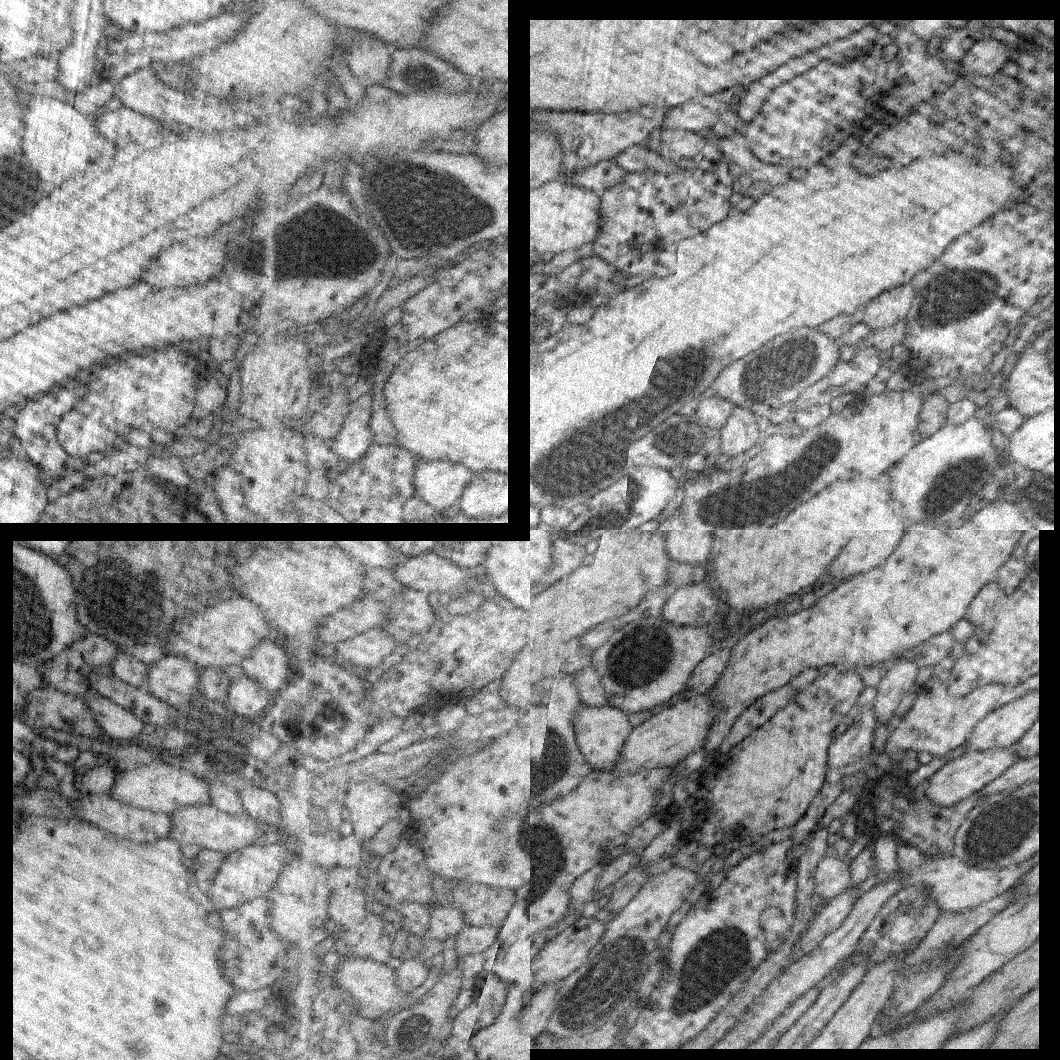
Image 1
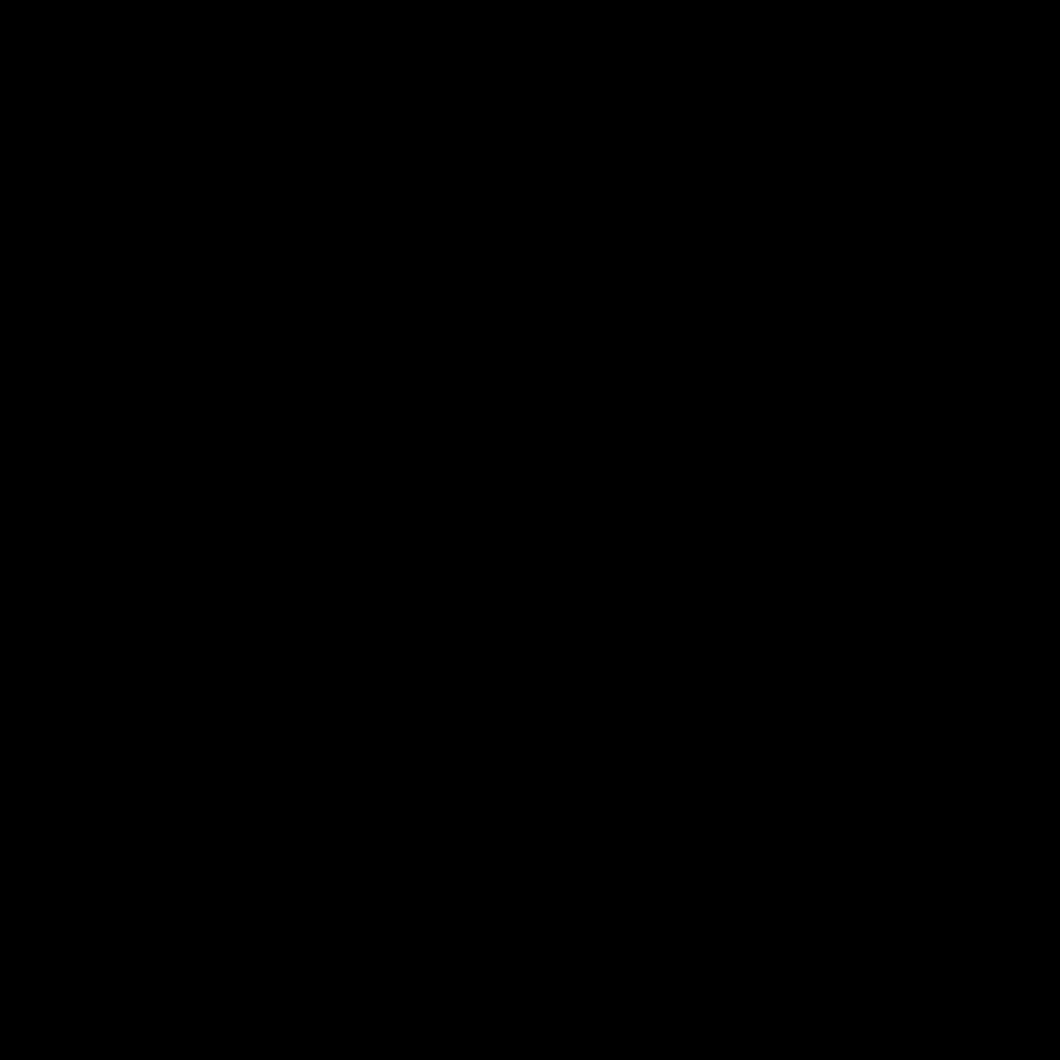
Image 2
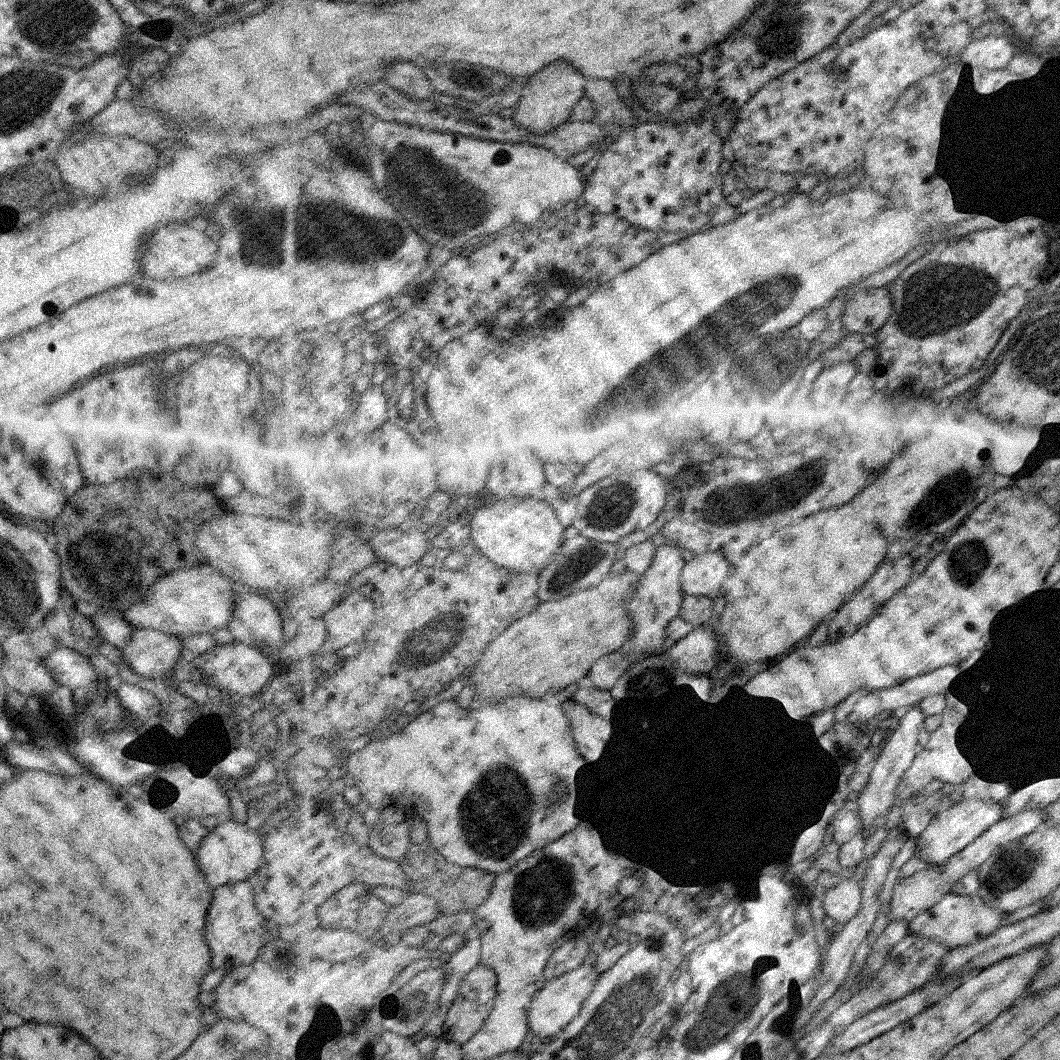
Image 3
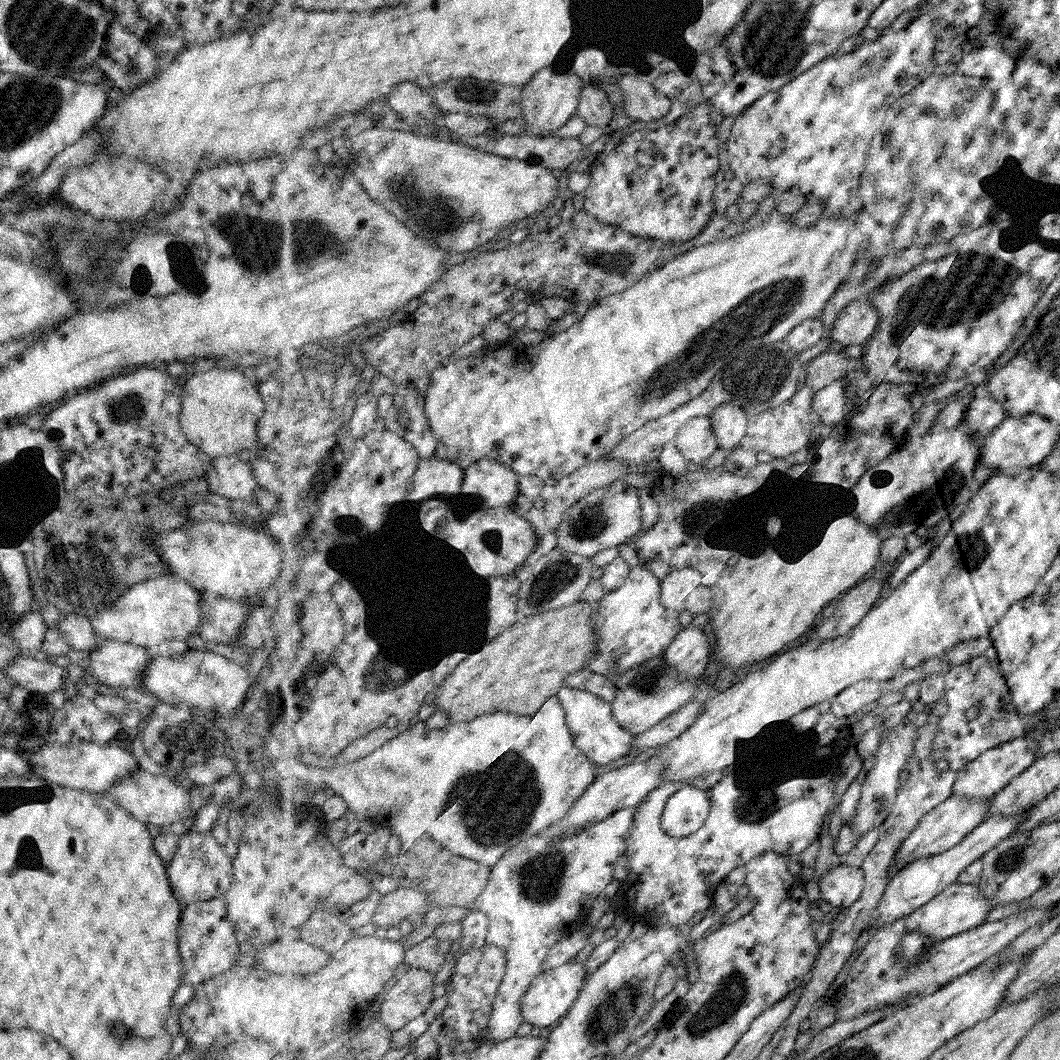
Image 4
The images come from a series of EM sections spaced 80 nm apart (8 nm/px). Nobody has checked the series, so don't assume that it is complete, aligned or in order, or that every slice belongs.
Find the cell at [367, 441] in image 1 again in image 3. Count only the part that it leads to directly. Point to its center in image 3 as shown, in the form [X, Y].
[373, 410]

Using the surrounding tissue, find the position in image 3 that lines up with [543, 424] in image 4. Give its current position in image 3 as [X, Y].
[546, 414]

